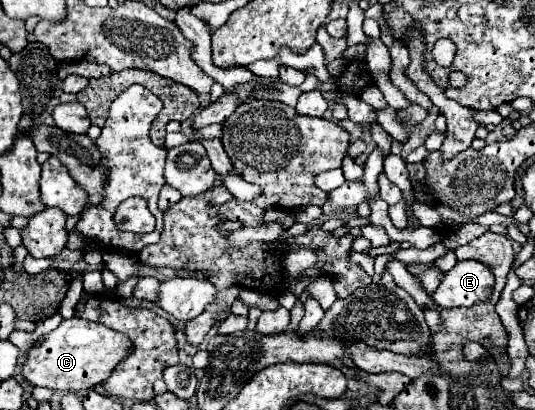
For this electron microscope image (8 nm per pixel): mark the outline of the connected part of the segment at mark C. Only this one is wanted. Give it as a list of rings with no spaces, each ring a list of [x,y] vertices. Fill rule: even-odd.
[[[71,317],[63,319],[55,331],[37,339],[37,343],[27,351],[21,371],[31,385],[63,391],[91,389],[109,377],[109,373],[127,355],[129,349],[131,343],[125,335],[101,323]]]

